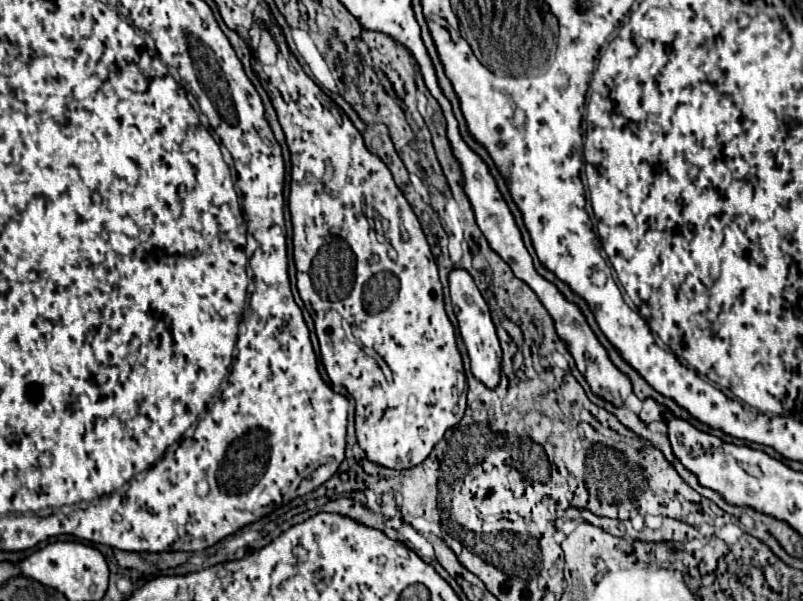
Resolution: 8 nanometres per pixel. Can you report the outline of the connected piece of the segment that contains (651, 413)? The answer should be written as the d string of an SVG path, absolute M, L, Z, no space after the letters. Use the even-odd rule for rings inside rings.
M648 401L648 403L644 403L644 411L640 413L640 419L642 419L642 423L648 425L650 421L660 419L662 413L664 413L664 409L656 401Z

